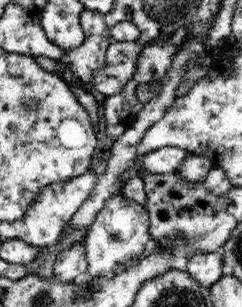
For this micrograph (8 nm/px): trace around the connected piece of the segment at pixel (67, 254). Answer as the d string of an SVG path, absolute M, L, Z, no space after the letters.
M84 240L63 250L54 262L54 276L63 283L74 281L73 279L81 276L85 270L88 270L88 262Z

